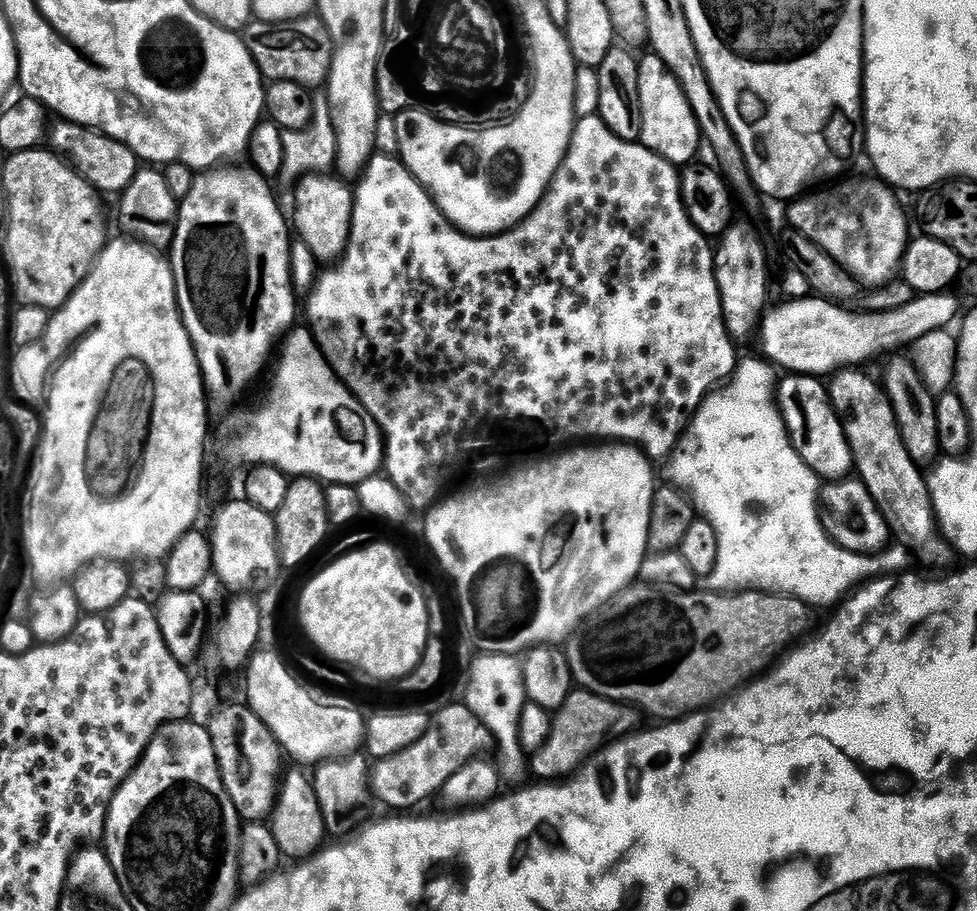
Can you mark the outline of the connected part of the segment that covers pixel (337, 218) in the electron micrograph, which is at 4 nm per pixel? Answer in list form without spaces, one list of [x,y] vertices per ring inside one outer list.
[[[313,174],[305,176],[303,180],[299,181],[296,192],[296,224],[294,220],[294,232],[298,235],[299,243],[307,246],[310,254],[314,256],[317,262],[324,262],[324,260],[332,260],[336,262],[343,257],[344,252],[348,249],[348,239],[352,233],[352,206],[354,203],[353,191],[349,190],[342,184],[341,179],[335,178],[331,180],[331,175],[328,174]]]

